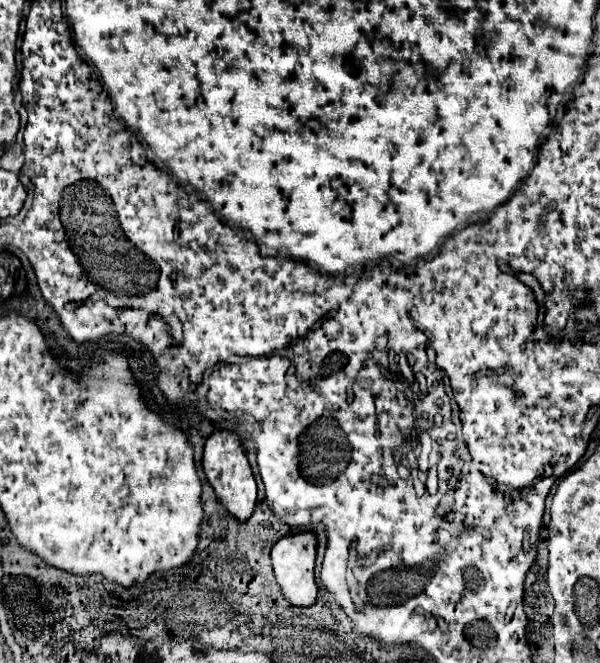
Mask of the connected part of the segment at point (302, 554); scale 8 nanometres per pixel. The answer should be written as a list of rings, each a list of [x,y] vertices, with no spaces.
[[[303,532],[303,534],[281,538],[271,550],[271,564],[273,564],[277,584],[283,592],[283,598],[293,606],[303,606],[305,608],[305,606],[315,604],[315,598],[317,598],[317,584],[315,584],[315,574],[313,574],[315,548],[317,548],[315,534]]]

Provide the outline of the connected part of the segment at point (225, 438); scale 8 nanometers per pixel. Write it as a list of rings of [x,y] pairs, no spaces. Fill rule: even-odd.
[[[227,430],[215,432],[209,436],[205,442],[205,452],[203,452],[203,472],[209,480],[209,484],[215,488],[217,500],[235,516],[239,522],[247,522],[255,510],[255,500],[257,500],[257,484],[251,474],[251,466],[247,462],[247,456],[241,448],[241,440]]]

